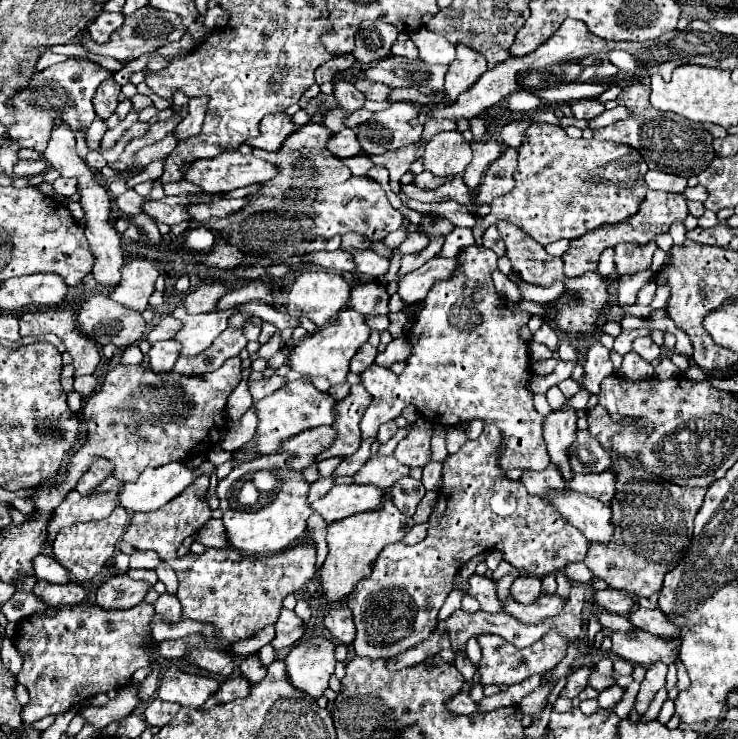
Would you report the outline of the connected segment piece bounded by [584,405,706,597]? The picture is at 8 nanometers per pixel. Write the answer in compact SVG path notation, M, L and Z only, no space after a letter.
M602 405L588 409L588 431L610 455L616 477L616 493L610 501L614 533L608 543L590 543L586 553L586 567L600 579L604 579L612 589L636 593L650 597L662 589L664 573L674 569L682 559L690 537L694 515L702 505L706 489L702 487L680 487L670 481L660 479L654 473L648 473L642 467L636 467L628 455L622 455L612 449L612 437L618 435L626 425L636 425L630 417L622 421L612 421Z

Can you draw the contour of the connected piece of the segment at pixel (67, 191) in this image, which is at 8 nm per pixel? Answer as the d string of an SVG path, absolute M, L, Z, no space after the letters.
M58 177L58 179L52 183L52 187L54 187L54 191L56 191L56 193L66 195L66 197L70 197L70 195L74 195L74 193L76 193L76 185L74 185L74 181L64 179L64 177Z

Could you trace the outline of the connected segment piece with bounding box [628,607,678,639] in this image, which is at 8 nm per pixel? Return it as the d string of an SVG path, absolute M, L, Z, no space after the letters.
M636 609L630 611L628 619L642 631L648 631L652 635L666 635L666 637L678 637L678 629L666 619L666 615L660 609Z

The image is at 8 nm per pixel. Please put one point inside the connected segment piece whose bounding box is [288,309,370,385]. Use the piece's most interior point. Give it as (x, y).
(327, 353)

